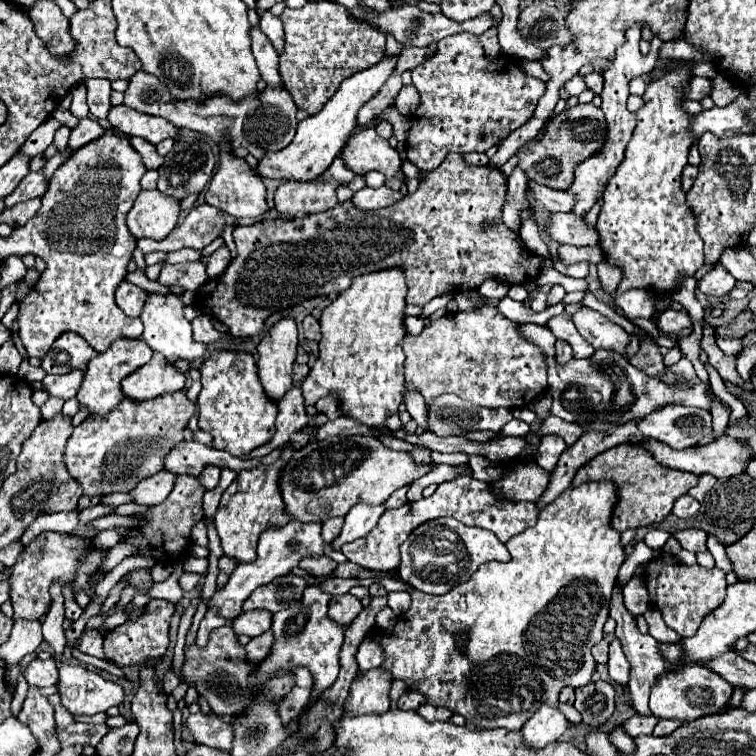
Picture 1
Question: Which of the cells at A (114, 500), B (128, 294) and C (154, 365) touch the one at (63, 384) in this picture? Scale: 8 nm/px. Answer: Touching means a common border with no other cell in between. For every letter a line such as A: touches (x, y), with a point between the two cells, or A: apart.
A: apart
B: apart
C: apart

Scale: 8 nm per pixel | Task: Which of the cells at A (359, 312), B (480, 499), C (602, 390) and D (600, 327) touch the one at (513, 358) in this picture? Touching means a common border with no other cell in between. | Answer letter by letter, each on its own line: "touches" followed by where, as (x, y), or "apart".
A: touches (404, 362)
B: apart
C: touches (540, 349)
D: apart

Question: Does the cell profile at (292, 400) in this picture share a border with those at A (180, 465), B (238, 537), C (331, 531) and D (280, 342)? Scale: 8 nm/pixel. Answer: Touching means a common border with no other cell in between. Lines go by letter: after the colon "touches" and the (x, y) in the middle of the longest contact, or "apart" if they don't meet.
A: touches (262, 456)
B: touches (293, 433)
C: apart
D: touches (284, 394)

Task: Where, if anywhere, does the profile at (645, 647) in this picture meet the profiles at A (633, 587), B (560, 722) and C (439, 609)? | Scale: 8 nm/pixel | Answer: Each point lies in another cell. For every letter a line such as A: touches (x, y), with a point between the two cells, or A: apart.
A: touches (624, 604)
B: apart
C: touches (610, 602)

